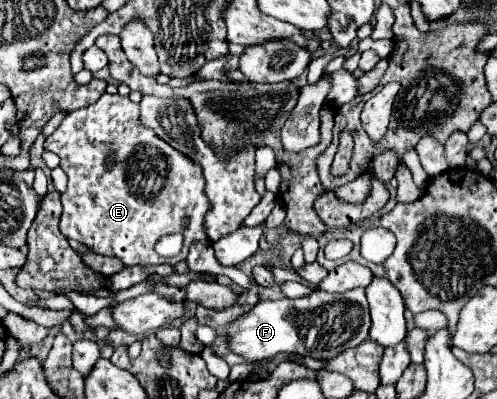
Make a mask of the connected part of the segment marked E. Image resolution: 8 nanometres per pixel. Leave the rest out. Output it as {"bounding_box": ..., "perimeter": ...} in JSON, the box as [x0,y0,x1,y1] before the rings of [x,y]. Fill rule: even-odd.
{"bounding_box":[44,94,208,266],"perimeter":[[[104,94],[92,106],[82,110],[74,110],[66,114],[62,124],[56,128],[52,136],[46,138],[44,148],[56,152],[60,156],[60,168],[68,176],[68,190],[62,194],[62,218],[60,230],[66,238],[74,238],[80,244],[88,246],[92,252],[102,256],[114,256],[124,266],[156,266],[156,264],[176,264],[188,256],[188,248],[194,240],[204,240],[202,216],[206,214],[208,200],[204,194],[202,168],[198,164],[190,164],[186,156],[180,156],[178,150],[170,148],[164,140],[158,140],[154,132],[142,128],[138,124],[138,104],[120,94]],[[108,152],[118,156],[118,164],[112,170],[104,168],[104,158]],[[190,218],[188,228],[184,230],[184,246],[182,252],[174,258],[162,258],[156,254],[154,244],[166,234],[174,234],[182,230],[182,220]]]}

